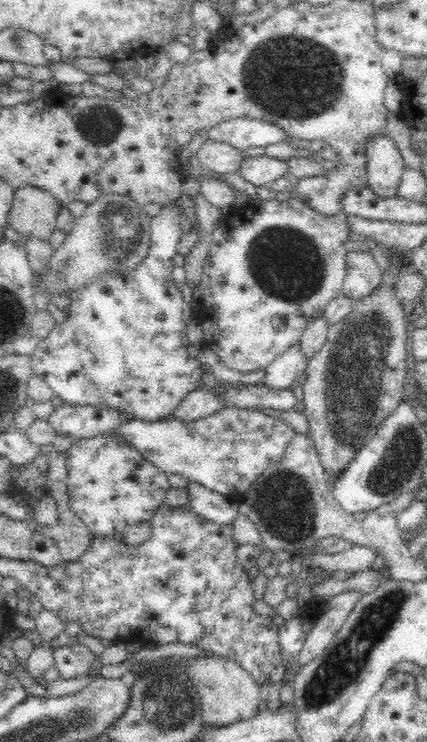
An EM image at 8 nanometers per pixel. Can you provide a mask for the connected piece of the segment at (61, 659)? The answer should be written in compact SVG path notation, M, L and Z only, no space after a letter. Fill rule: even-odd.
M78 640L54 649L55 666L62 679L73 679L87 674L97 660L96 658L97 656Z

